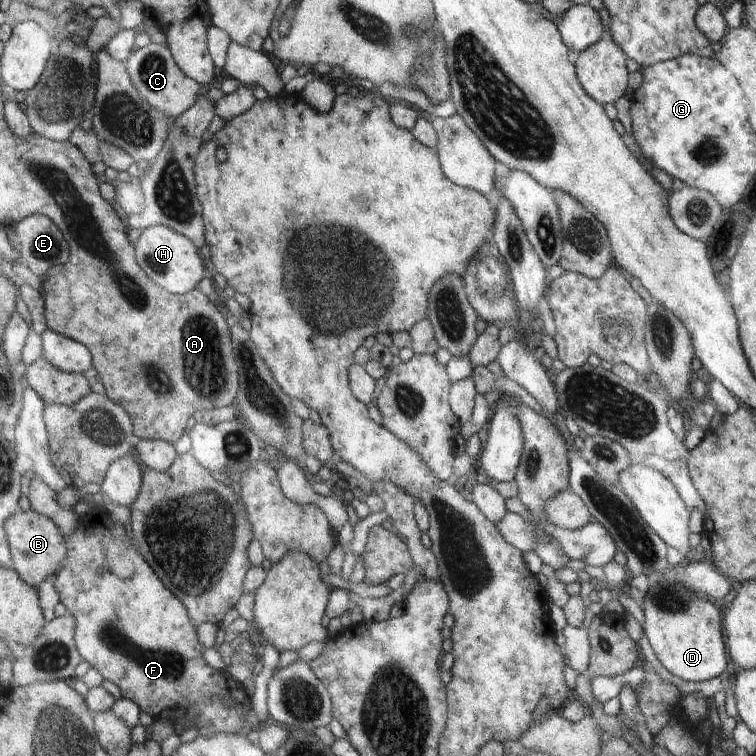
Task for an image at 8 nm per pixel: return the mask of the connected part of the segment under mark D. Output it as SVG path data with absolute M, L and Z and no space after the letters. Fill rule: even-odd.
M663 585L659 589L652 586L642 602L644 610L644 634L660 664L679 678L688 682L702 682L716 678L728 666L722 630L720 630L720 612L710 604L710 600L692 592L688 586L674 586L670 590Z

